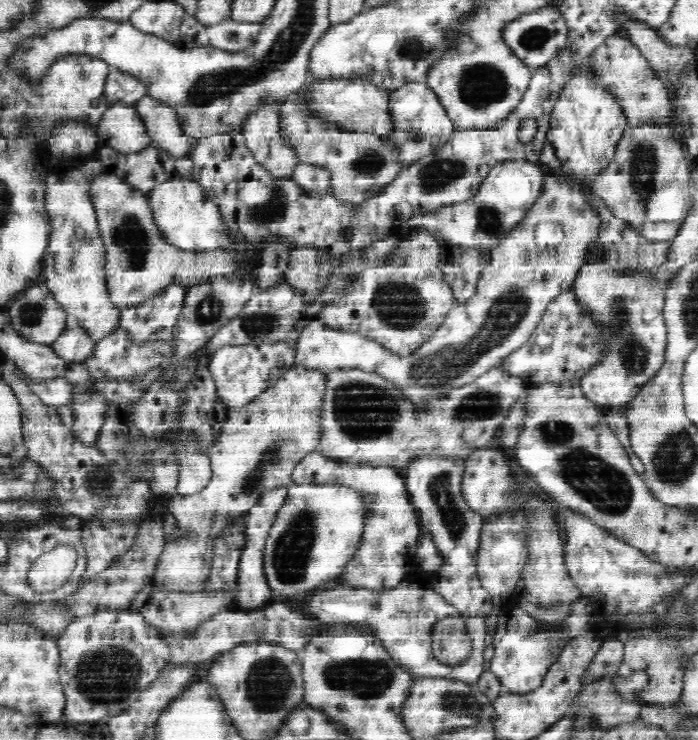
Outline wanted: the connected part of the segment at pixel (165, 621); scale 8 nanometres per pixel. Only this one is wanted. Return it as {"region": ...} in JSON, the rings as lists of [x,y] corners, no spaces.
{"region":[[[235,579],[228,586],[212,588],[212,590],[204,590],[191,595],[178,595],[170,591],[156,589],[156,587],[152,587],[151,583],[148,583],[131,602],[129,608],[144,612],[144,616],[148,616],[148,622],[157,624],[166,634],[169,632],[169,634],[180,636],[184,632],[184,628],[194,628],[196,624],[208,620],[208,618],[218,614],[220,611],[233,609],[238,591],[239,579]]]}

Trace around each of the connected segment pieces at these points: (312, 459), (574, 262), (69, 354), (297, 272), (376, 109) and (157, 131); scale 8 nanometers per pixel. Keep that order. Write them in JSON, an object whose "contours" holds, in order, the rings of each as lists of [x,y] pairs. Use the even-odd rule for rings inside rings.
{"contours":[[[[316,450],[307,454],[294,466],[291,479],[294,483],[302,482],[341,482],[349,484],[363,492],[373,494],[372,512],[368,513],[363,537],[358,547],[344,564],[342,572],[332,578],[328,586],[362,588],[370,592],[386,592],[399,587],[410,570],[415,569],[414,552],[420,537],[420,515],[411,503],[405,478],[395,467],[346,466],[338,464],[338,460],[330,460]]],[[[553,170],[552,173],[546,175],[542,174],[540,194],[536,196],[534,204],[526,210],[522,220],[516,222],[508,230],[508,234],[496,244],[496,247],[490,249],[490,262],[482,270],[473,296],[464,302],[456,302],[440,327],[436,328],[428,340],[422,342],[412,354],[400,356],[383,344],[366,338],[360,333],[338,331],[318,321],[308,324],[299,336],[294,348],[293,366],[325,374],[332,369],[358,369],[374,373],[388,380],[388,383],[394,384],[402,397],[414,407],[416,414],[420,414],[422,408],[430,406],[434,401],[448,398],[452,390],[472,383],[478,376],[490,370],[494,364],[498,364],[512,352],[524,346],[540,324],[552,300],[573,288],[582,266],[586,265],[589,244],[598,236],[600,225],[598,215],[588,204],[587,193],[586,181],[579,176],[561,174],[559,170]],[[538,222],[542,222],[542,226],[544,222],[550,226],[560,226],[564,234],[562,244],[542,246],[536,234]]],[[[69,322],[65,330],[51,344],[52,350],[67,363],[84,363],[96,350],[97,341],[84,328]]],[[[294,244],[283,282],[302,291],[304,295],[314,295],[327,284],[329,275],[336,266],[337,261],[324,248]]],[[[328,78],[311,88],[311,108],[320,116],[336,122],[344,129],[376,133],[380,136],[392,134],[393,118],[389,100],[389,88],[378,86],[365,78]]],[[[146,94],[132,104],[144,123],[146,134],[158,148],[167,150],[174,158],[188,158],[193,139],[182,133],[176,113],[159,100]]]]}

